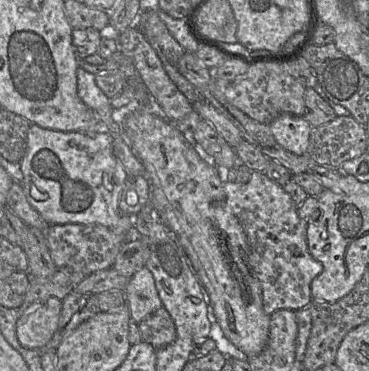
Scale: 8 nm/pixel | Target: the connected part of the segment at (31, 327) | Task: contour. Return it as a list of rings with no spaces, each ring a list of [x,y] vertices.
[[[50,297],[42,305],[28,308],[16,323],[16,336],[20,344],[38,350],[53,337],[62,310],[62,300]]]

